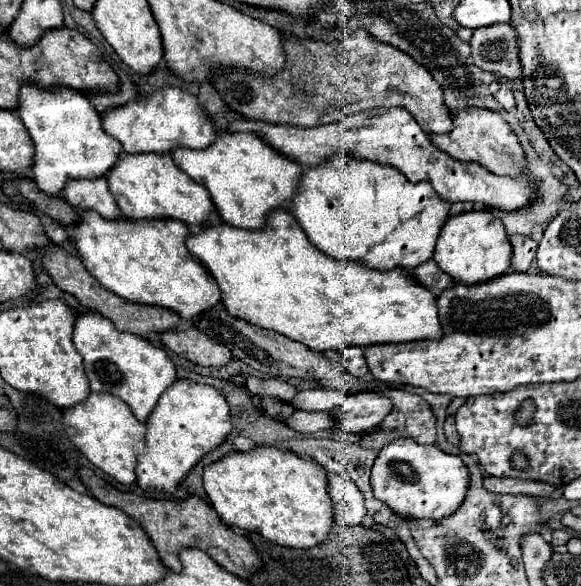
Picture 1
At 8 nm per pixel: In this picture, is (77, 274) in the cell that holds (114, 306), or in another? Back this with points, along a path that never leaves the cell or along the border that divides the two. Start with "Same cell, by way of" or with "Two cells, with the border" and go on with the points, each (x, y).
Same cell, by way of (89, 293)

